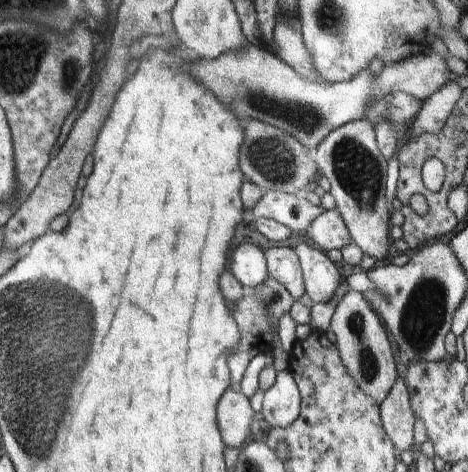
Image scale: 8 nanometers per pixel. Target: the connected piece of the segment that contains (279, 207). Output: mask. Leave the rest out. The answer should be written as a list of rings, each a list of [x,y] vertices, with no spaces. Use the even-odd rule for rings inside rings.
[[[266,191],[252,208],[251,218],[266,218],[284,224],[294,234],[305,234],[308,226],[325,212],[320,206],[310,206],[296,196],[281,191]]]

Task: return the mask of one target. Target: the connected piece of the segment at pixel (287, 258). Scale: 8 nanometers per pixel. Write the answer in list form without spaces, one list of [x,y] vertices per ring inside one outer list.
[[[268,248],[265,251],[267,272],[280,282],[294,300],[305,296],[305,287],[300,262],[292,248]]]

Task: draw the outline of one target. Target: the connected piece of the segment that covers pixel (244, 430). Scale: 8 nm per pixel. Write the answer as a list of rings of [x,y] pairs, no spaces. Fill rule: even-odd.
[[[229,388],[218,402],[218,428],[228,448],[242,449],[251,439],[250,424],[255,418],[251,403],[240,391]]]

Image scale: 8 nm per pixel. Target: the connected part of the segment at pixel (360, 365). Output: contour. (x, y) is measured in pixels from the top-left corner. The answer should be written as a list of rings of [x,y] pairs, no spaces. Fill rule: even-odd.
[[[349,291],[335,307],[329,330],[329,336],[338,348],[342,365],[348,375],[364,394],[370,396],[378,405],[382,404],[392,390],[398,374],[394,352],[381,318],[361,293]]]

